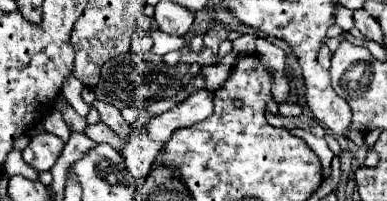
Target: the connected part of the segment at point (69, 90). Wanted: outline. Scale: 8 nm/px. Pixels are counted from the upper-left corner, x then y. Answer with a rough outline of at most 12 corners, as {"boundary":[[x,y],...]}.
{"boundary":[[71,74],[63,84],[63,96],[81,114],[89,106],[81,100],[83,84]]}

